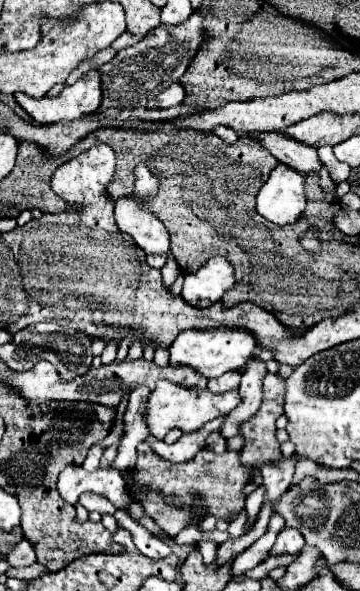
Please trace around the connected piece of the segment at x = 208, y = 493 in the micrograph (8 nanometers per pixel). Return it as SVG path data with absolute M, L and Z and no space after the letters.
M141 442L137 446L137 456L137 464L131 470L129 494L135 498L141 488L149 488L149 492L137 500L167 538L175 538L183 528L193 524L195 498L201 498L205 514L217 516L219 520L227 520L229 514L239 514L245 506L243 484L247 484L247 468L239 464L239 452L215 454L213 450L203 448L189 462L173 464L159 458L145 442Z

